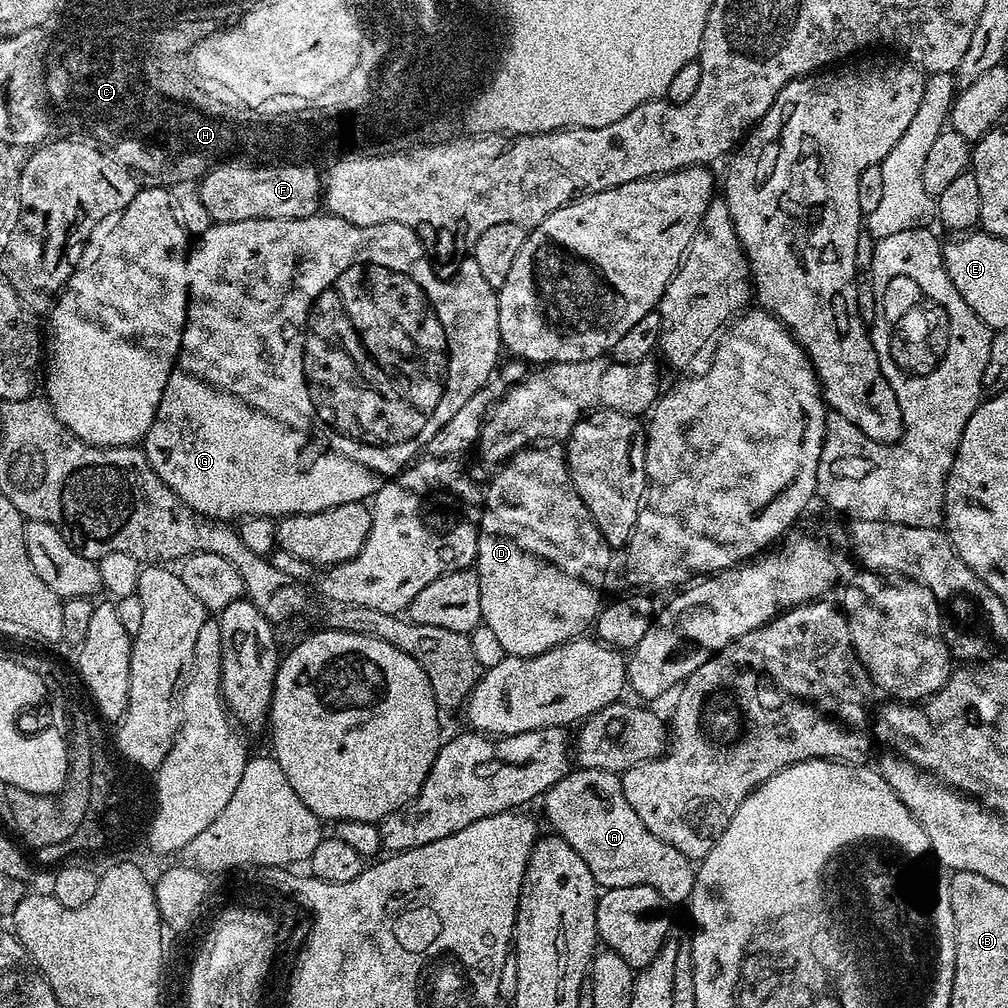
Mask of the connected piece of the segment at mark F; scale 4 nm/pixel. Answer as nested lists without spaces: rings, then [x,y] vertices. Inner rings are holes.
[[[301,163],[297,168],[245,171],[240,168],[224,168],[219,172],[205,173],[198,181],[200,197],[217,224],[242,222],[254,218],[306,218],[315,216],[322,208],[322,176]]]

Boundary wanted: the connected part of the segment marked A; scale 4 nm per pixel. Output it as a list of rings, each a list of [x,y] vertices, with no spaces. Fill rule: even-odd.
[[[577,767],[544,791],[542,803],[544,816],[552,823],[551,831],[578,850],[601,889],[650,886],[669,906],[691,901],[696,881],[693,861],[646,830],[646,822],[626,802],[617,773]]]

